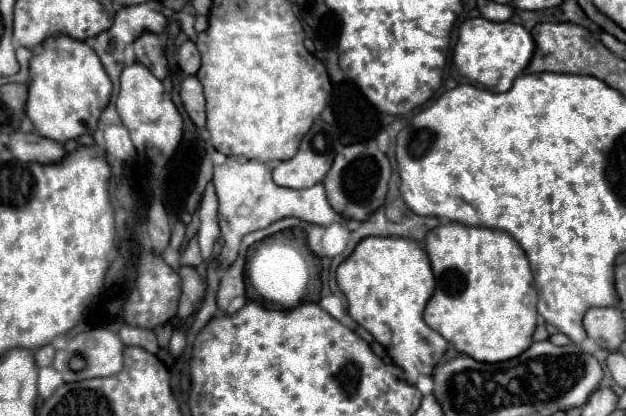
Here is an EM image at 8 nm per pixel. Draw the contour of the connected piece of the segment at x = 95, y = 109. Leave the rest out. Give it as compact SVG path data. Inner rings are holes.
M64 35L46 39L42 51L44 53L36 51L30 61L32 81L28 89L26 115L42 137L58 143L78 139L86 133L92 135L112 93L112 81L108 79L98 55L84 41Z

